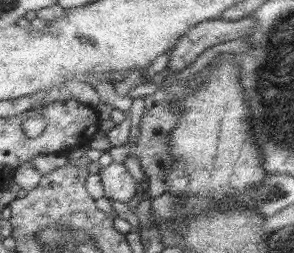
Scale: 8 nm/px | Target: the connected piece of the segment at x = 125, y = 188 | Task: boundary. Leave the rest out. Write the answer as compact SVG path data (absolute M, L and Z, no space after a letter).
M113 161L101 171L105 196L110 199L131 203L139 191L139 184L135 177L129 173L125 163Z

